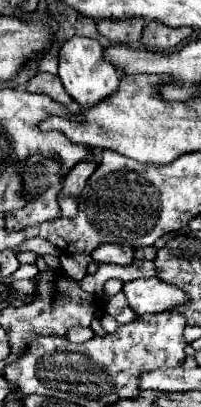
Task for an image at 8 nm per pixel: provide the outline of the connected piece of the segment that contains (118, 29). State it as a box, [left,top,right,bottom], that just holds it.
[97,18,143,46]

